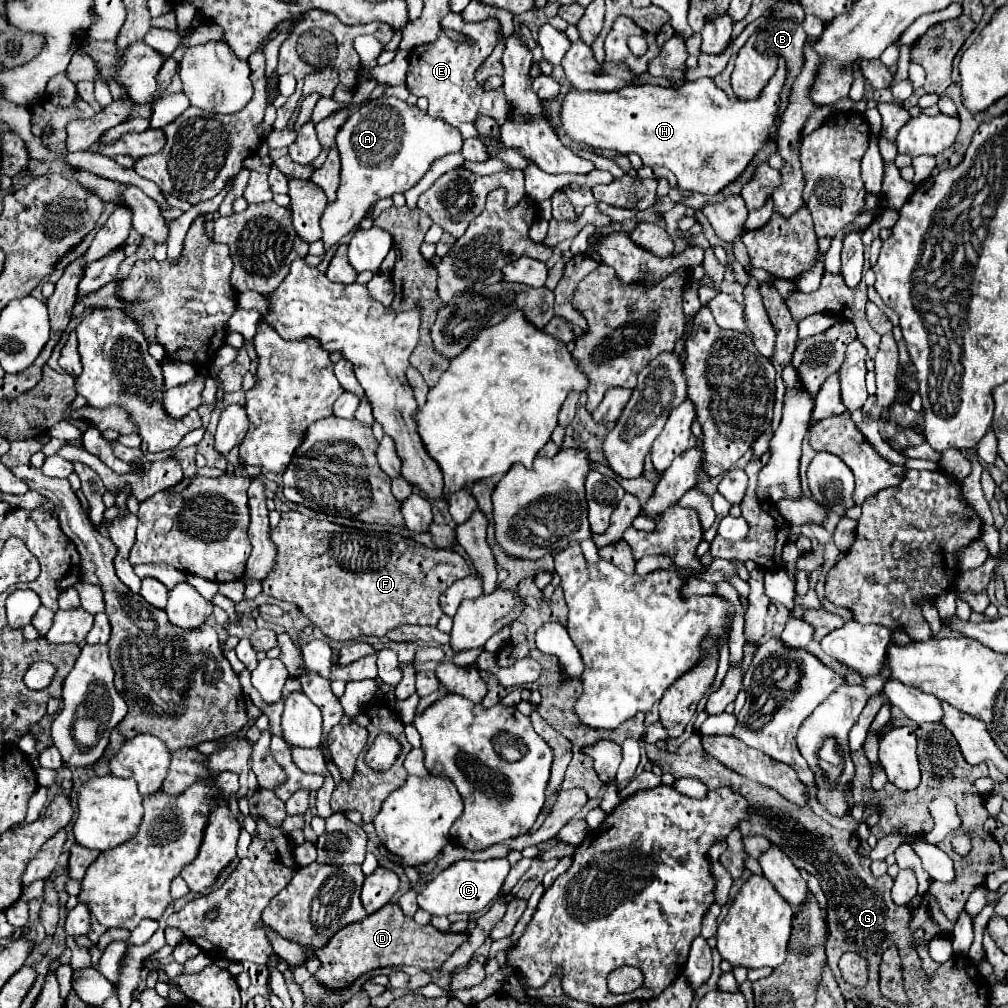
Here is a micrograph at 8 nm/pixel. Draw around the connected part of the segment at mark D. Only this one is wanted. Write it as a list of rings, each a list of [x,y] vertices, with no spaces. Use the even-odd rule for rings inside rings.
[[[389,902],[377,912],[369,914],[365,920],[341,928],[323,948],[315,952],[323,963],[315,978],[327,984],[329,988],[347,988],[361,974],[379,966],[405,964],[417,966],[421,970],[439,970],[441,964],[467,940],[469,940],[467,934],[459,932],[443,934],[431,926],[419,926],[417,930],[417,922],[413,918],[405,918],[403,910],[397,904]]]

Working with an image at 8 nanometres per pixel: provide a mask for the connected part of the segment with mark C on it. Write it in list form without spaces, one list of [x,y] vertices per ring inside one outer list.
[[[497,858],[497,860],[485,860],[485,862],[475,862],[475,860],[459,860],[439,872],[431,882],[421,886],[417,902],[419,908],[427,910],[433,916],[449,916],[453,912],[481,912],[501,890],[507,874],[509,874],[509,860],[507,858]]]

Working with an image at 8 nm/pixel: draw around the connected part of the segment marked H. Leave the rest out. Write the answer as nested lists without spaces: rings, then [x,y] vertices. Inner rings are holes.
[[[779,64],[779,70],[763,88],[763,96],[753,102],[745,100],[729,100],[723,90],[719,90],[711,78],[699,78],[695,82],[687,82],[683,88],[663,88],[653,84],[643,86],[625,86],[613,92],[601,90],[579,90],[569,88],[561,106],[561,130],[575,142],[585,144],[595,150],[615,150],[619,154],[635,152],[643,160],[645,166],[665,166],[675,178],[677,186],[687,192],[703,192],[717,194],[729,182],[733,182],[745,166],[751,162],[755,152],[763,146],[767,138],[775,138],[775,116],[779,110],[779,94],[785,82],[785,68]]]

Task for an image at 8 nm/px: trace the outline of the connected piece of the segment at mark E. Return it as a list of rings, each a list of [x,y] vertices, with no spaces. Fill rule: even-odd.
[[[451,12],[441,20],[441,32],[435,42],[423,44],[413,48],[409,56],[409,70],[407,70],[407,88],[411,88],[411,94],[427,96],[429,108],[427,112],[433,118],[441,118],[451,126],[459,126],[463,122],[473,122],[475,116],[487,114],[499,120],[507,120],[509,116],[509,104],[505,100],[503,88],[485,92],[483,86],[475,80],[475,70],[479,64],[489,56],[489,52],[497,46],[501,24],[497,18],[487,18],[481,22],[467,22],[463,20],[461,12]],[[445,30],[455,30],[463,34],[469,42],[455,42],[449,36],[445,36]]]

